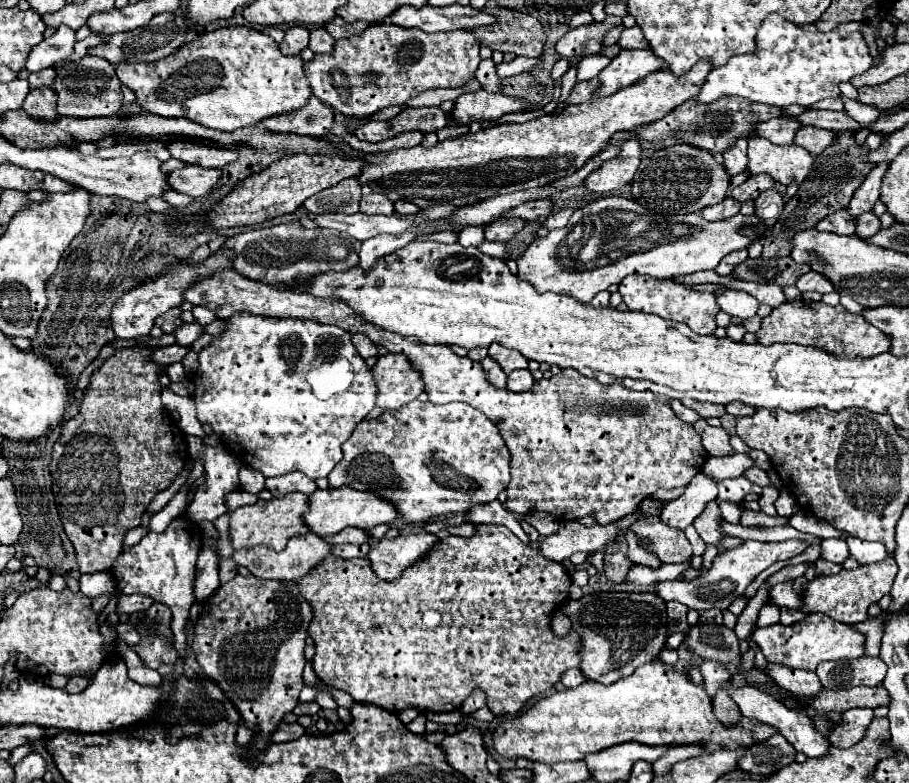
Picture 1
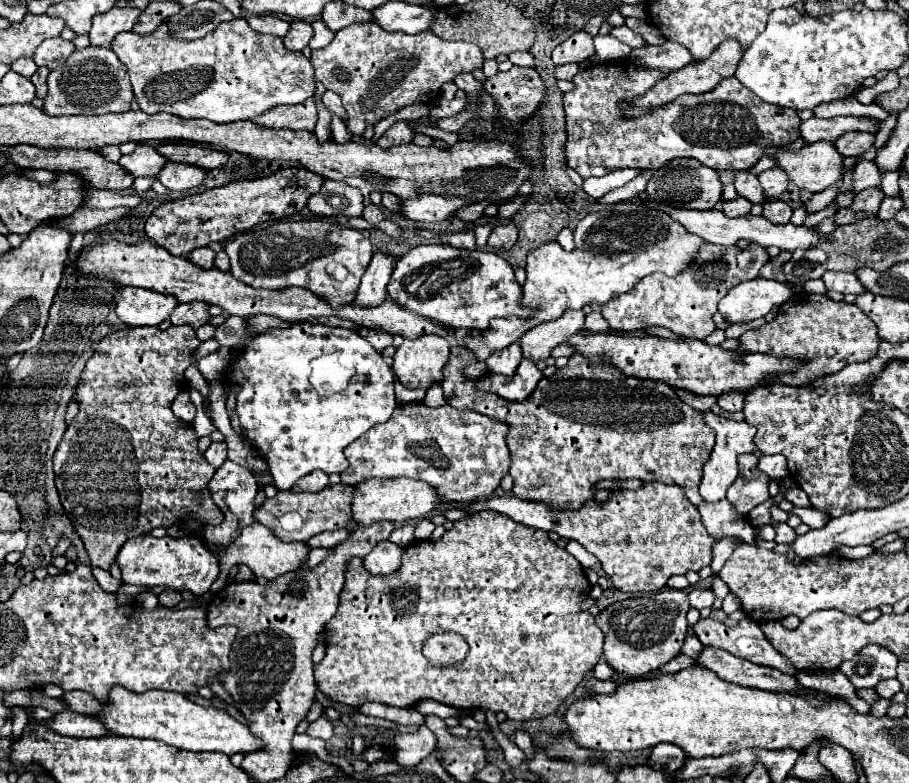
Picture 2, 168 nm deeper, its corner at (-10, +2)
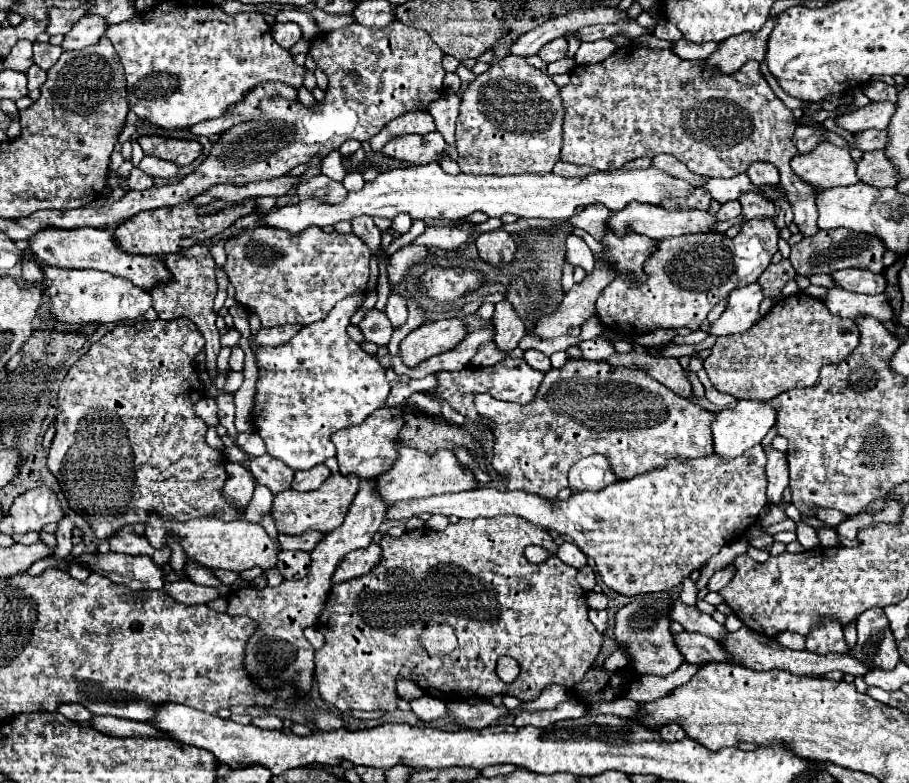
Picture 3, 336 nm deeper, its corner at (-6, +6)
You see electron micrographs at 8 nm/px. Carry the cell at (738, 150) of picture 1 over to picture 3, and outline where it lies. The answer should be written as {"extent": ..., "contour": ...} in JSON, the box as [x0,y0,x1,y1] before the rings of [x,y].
{"extent":[739,189,775,219],"contour":[[[753,189],[753,193],[745,193],[745,197],[739,197],[739,203],[743,207],[745,219],[755,219],[755,217],[773,217],[775,215],[775,205],[773,201],[765,201],[761,193]]]}

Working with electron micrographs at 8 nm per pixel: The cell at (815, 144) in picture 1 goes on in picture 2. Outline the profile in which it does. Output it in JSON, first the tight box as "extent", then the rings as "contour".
{"extent":[835,133,875,157],"contour":[[[845,133],[835,141],[835,147],[845,157],[859,157],[875,143],[875,135],[871,133]]]}

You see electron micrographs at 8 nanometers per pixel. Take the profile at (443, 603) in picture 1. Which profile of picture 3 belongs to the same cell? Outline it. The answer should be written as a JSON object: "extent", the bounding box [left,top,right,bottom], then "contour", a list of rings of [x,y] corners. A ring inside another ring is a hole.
{"extent":[315,517,601,711],"contour":[[[493,517],[493,519],[459,519],[457,523],[451,523],[447,529],[443,531],[433,531],[429,527],[421,527],[415,531],[405,531],[405,535],[393,539],[393,537],[383,537],[381,539],[381,549],[383,549],[383,559],[381,565],[377,565],[371,573],[357,577],[357,579],[349,579],[343,583],[335,583],[331,587],[331,593],[327,597],[327,605],[315,625],[315,629],[325,637],[325,645],[315,653],[315,679],[317,679],[317,689],[319,695],[325,703],[331,703],[333,707],[337,707],[339,711],[395,711],[397,709],[397,681],[399,679],[409,679],[413,683],[417,683],[427,695],[443,699],[443,701],[469,701],[473,697],[495,697],[495,695],[511,695],[517,697],[521,701],[533,701],[541,695],[541,691],[547,685],[563,685],[567,689],[571,689],[575,683],[579,683],[583,679],[583,675],[591,669],[595,657],[599,655],[601,649],[601,633],[597,633],[595,625],[589,621],[587,613],[589,607],[585,603],[585,591],[579,587],[575,575],[577,569],[563,563],[557,557],[557,549],[559,545],[553,541],[553,537],[549,535],[547,529],[541,529],[521,517]],[[527,545],[543,545],[547,551],[551,551],[549,559],[541,565],[533,565],[525,559],[523,549]],[[427,623],[447,623],[455,629],[455,635],[459,637],[459,649],[451,651],[449,655],[441,655],[441,657],[429,657],[427,651],[421,647],[419,643],[419,633],[423,631],[423,627],[427,627]],[[503,655],[511,655],[517,663],[521,673],[517,675],[517,679],[513,683],[503,683],[497,673],[495,673],[495,665],[497,659]]]}

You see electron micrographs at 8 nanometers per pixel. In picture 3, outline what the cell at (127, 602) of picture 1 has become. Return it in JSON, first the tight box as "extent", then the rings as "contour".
{"extent":[163,579,219,605],"contour":[[[189,579],[183,581],[167,581],[163,585],[163,591],[169,593],[169,597],[173,597],[179,603],[187,603],[187,605],[195,605],[195,603],[207,603],[211,599],[219,599],[219,589],[213,587],[203,587],[203,585],[195,585]]]}

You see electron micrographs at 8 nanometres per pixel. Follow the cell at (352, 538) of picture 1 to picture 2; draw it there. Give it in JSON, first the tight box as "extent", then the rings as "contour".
{"extent":[305,529,347,549],"contour":[[[337,529],[337,531],[329,531],[329,533],[317,533],[315,537],[311,537],[305,545],[315,549],[315,547],[325,547],[325,549],[331,549],[333,545],[337,545],[339,541],[343,541],[347,537],[347,529]]]}

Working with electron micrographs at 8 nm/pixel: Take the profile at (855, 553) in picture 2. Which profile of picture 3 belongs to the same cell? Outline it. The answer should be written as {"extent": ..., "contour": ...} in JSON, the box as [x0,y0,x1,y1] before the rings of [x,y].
{"extent":[815,525,841,547],"contour":[[[825,525],[825,527],[819,527],[815,531],[817,531],[817,537],[819,537],[823,547],[837,547],[837,545],[841,545],[839,543],[839,535],[837,535],[837,531],[833,527]]]}

